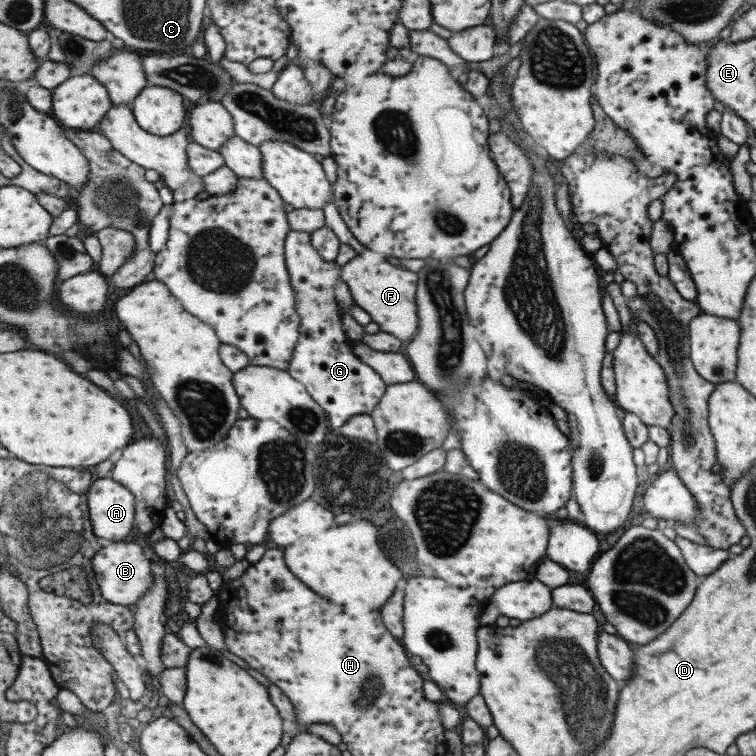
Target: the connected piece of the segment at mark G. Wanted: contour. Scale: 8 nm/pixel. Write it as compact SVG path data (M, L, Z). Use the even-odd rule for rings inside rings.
M291 229L285 250L301 317L300 339L288 371L305 384L311 396L328 412L331 428L340 429L357 415L371 415L384 398L388 384L372 365L361 362L351 351L352 340L343 330L343 311L335 298L335 282L343 281L342 266L325 260L317 252L310 232Z

